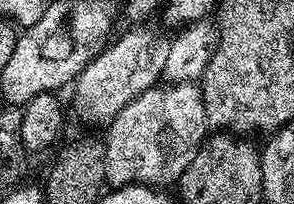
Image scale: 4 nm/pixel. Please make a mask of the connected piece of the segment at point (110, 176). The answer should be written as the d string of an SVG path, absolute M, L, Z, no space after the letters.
M193 82L156 84L141 92L106 127L106 185L154 186L167 188L178 183L179 177L197 156L200 144L208 137L209 123L202 89Z

